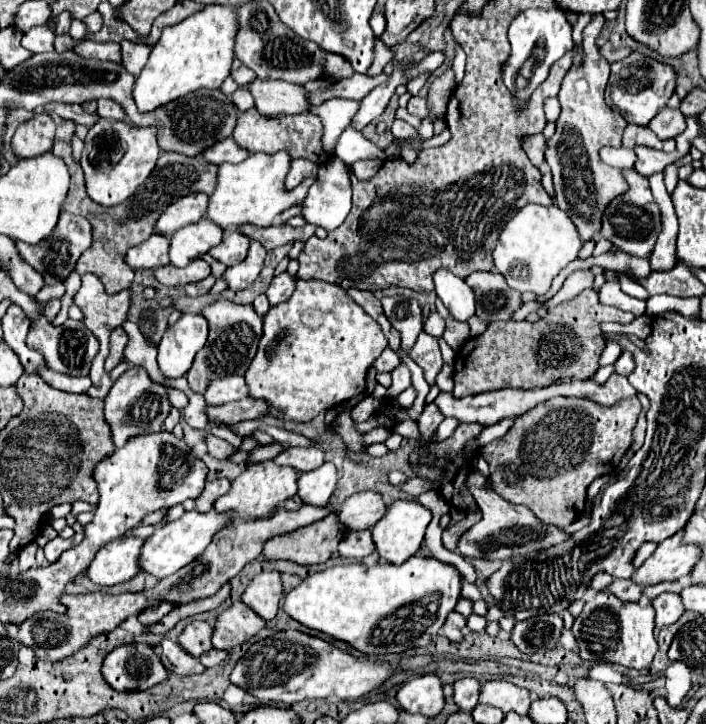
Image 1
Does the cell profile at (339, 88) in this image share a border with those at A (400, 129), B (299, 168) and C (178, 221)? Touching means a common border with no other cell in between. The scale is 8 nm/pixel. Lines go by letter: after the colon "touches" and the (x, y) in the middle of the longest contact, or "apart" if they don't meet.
A: apart
B: apart
C: apart

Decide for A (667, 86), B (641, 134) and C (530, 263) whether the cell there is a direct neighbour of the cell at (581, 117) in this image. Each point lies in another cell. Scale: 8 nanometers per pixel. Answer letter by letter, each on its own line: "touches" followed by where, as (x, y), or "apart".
A: touches (622, 114)
B: touches (622, 134)
C: touches (571, 221)

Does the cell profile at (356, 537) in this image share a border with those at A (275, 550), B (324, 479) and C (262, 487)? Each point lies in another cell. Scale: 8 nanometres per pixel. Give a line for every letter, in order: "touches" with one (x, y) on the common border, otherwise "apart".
A: touches (341, 540)
B: apart
C: apart

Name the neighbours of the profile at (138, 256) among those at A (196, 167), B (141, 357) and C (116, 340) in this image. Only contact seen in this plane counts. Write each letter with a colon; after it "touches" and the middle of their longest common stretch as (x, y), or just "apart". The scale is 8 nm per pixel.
A: touches (131, 248)
B: apart
C: apart

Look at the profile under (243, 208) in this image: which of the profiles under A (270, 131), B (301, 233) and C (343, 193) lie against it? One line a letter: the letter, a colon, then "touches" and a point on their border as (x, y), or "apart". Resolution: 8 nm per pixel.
A: touches (274, 153)
B: touches (255, 225)
C: touches (309, 189)

